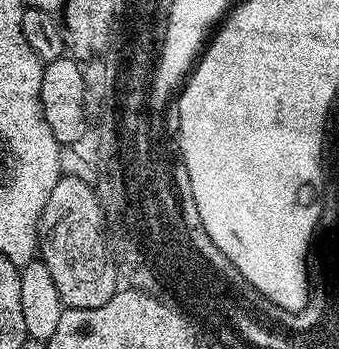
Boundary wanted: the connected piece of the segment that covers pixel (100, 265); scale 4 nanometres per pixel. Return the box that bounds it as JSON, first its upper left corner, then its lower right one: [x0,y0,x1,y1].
[38,180,118,309]

